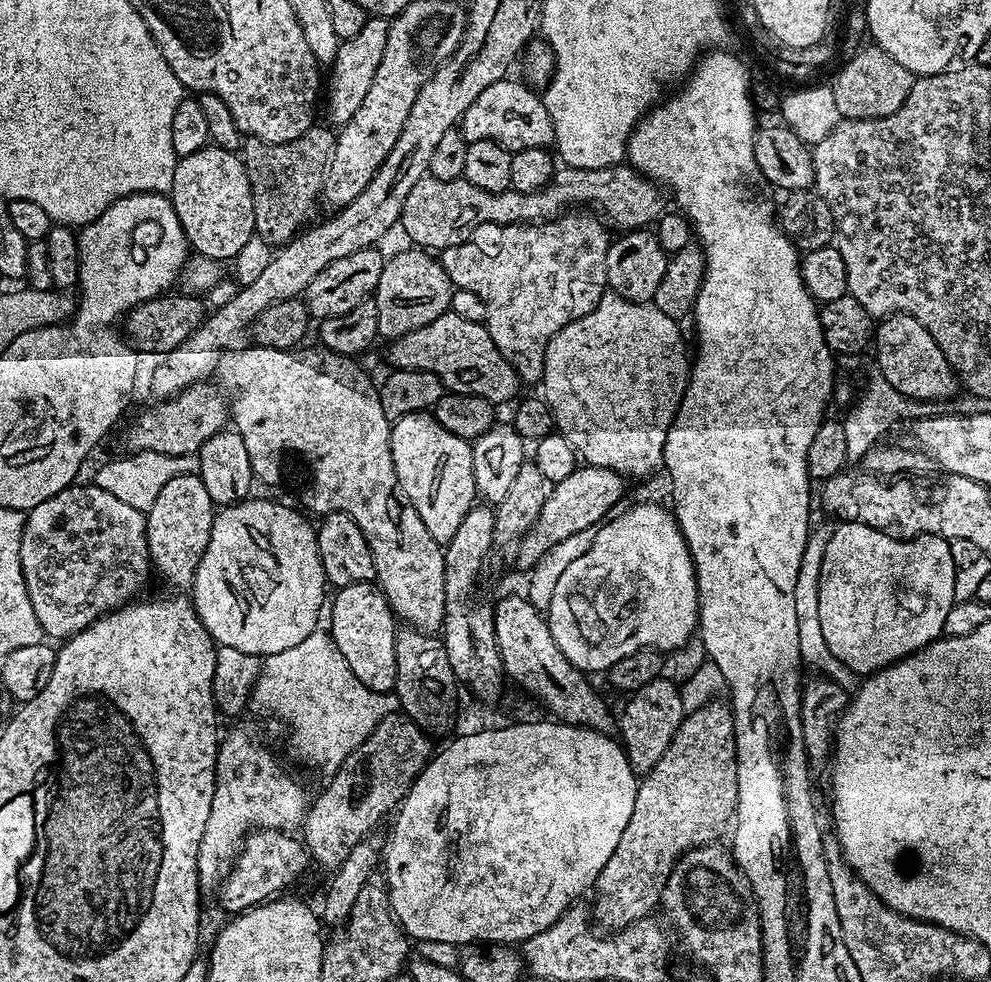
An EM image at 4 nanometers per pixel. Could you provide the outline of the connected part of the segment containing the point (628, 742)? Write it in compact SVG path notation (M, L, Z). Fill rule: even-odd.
M661 678L654 682L646 682L642 690L631 693L624 709L618 712L618 728L623 750L628 755L628 761L637 777L644 777L647 772L654 770L658 758L666 754L678 726L684 721L685 711L682 706L680 684L677 681ZM624 739L624 740L623 740Z

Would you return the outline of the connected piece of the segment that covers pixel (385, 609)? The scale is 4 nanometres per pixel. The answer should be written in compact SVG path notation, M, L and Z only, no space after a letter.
M369 582L351 584L339 589L335 595L330 600L332 641L338 646L342 658L346 658L350 670L354 670L354 678L358 678L358 682L370 686L370 690L375 692L392 692L398 674L398 658L394 658L398 617L388 605L384 591L375 583Z

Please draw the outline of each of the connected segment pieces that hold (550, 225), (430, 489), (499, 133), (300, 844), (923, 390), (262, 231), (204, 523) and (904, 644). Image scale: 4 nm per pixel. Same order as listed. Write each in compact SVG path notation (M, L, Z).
M569 210L557 220L542 224L487 224L478 226L466 242L439 253L440 265L457 289L472 291L486 306L486 327L494 346L510 362L516 376L525 385L539 385L543 378L547 344L568 323L590 314L608 288L606 254L609 229L599 216L588 210Z
M428 412L410 414L406 418L395 421L392 430L392 457L396 482L404 499L408 500L418 510L418 518L426 522L426 530L430 530L430 538L434 538L441 546L448 544L454 538L462 518L477 503L478 493L474 482L474 462L472 461L471 443L446 431L436 420L435 415Z
M512 79L494 82L494 86L486 86L486 90L474 98L474 103L470 105L470 110L466 110L462 121L465 140L489 140L511 153L555 145L552 115L546 110L541 93L519 79Z
M257 828L249 832L218 889L220 904L228 914L239 914L263 904L288 888L307 868L310 857L303 839L279 828Z
M905 312L883 317L874 328L874 349L878 372L900 394L918 400L949 400L958 392L958 381L946 354L930 338L930 330Z
M313 126L306 129L298 138L281 144L268 144L264 140L248 138L242 144L244 168L250 178L250 190L254 198L255 233L265 239L271 246L283 246L297 235L309 223L316 200L321 199L324 190L324 177L328 175L328 161L336 149L336 136L328 128Z
M199 475L170 478L146 514L148 554L152 557L155 571L164 572L165 578L176 584L191 585L198 562L202 562L202 554L210 542L213 515L214 505L210 493L206 491Z
M853 520L837 525L832 528L832 537L822 554L818 622L822 622L822 634L826 637L826 646L830 646L830 654L834 654L849 673L857 672L860 678L867 678L944 635L946 616L956 603L954 582L958 561L952 557L953 545L943 536L897 538Z

